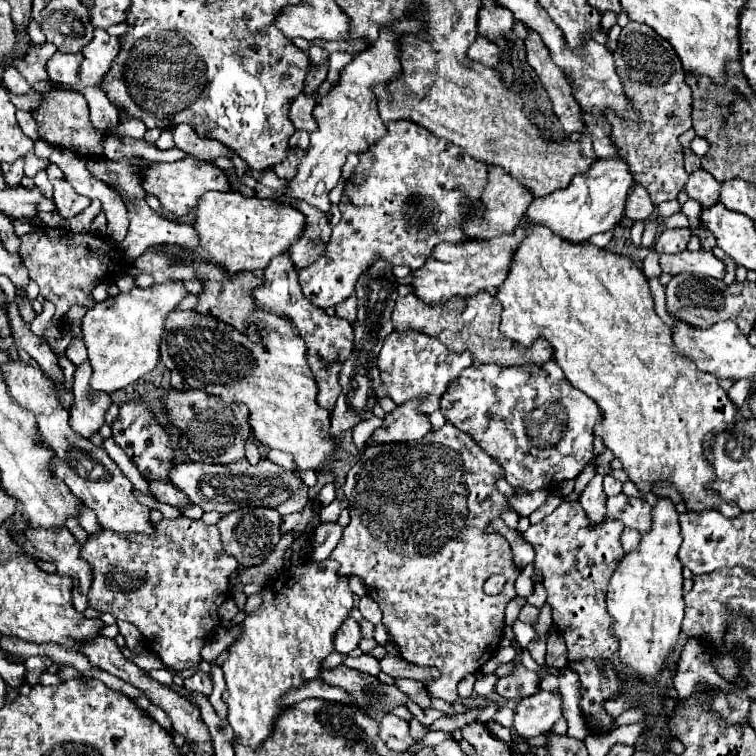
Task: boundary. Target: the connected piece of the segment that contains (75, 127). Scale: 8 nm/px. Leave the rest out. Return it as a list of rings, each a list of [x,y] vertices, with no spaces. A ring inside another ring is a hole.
[[[52,88],[42,94],[42,104],[40,108],[32,110],[32,118],[38,124],[38,138],[60,148],[68,148],[84,158],[100,158],[102,156],[102,132],[94,130],[90,118],[88,118],[88,102],[82,94],[62,90],[62,88]]]

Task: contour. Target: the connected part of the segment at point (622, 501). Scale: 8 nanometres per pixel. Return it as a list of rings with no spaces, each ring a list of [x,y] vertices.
[[[618,494],[618,496],[606,500],[606,510],[608,510],[606,518],[622,522],[628,528],[648,532],[652,526],[652,522],[650,522],[652,506],[648,506],[640,498],[630,498],[626,494]]]

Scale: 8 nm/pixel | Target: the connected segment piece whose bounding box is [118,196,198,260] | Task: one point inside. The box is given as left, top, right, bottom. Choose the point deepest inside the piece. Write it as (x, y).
(147, 228)

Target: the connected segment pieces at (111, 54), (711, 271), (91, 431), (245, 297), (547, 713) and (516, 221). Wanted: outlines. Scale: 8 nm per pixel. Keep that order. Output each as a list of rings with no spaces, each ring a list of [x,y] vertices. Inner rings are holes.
[[[94,30],[92,42],[82,50],[84,60],[80,64],[80,84],[98,86],[102,76],[110,70],[112,60],[118,56],[120,38],[108,36],[104,30]]]
[[[698,250],[698,252],[678,252],[670,256],[660,256],[660,268],[666,274],[702,274],[712,278],[724,278],[724,262],[718,260],[712,252]]]
[[[84,362],[74,372],[74,408],[70,410],[70,426],[84,438],[92,438],[104,424],[106,410],[110,408],[110,396],[94,392],[90,388],[90,364]]]
[[[202,266],[202,278],[206,278],[206,282],[202,284],[202,292],[198,294],[198,304],[196,304],[196,312],[200,314],[212,314],[214,318],[234,326],[236,330],[244,330],[242,328],[242,320],[254,310],[252,304],[252,296],[248,292],[252,292],[256,286],[260,286],[262,282],[262,272],[242,272],[242,274],[226,274],[220,266]]]
[[[540,690],[530,698],[522,698],[514,708],[512,730],[518,738],[530,740],[538,734],[546,734],[554,722],[562,716],[560,694]]]
[[[490,164],[488,166],[488,184],[486,184],[480,200],[484,204],[484,212],[482,212],[482,208],[474,206],[470,210],[470,214],[466,214],[466,222],[462,224],[462,232],[466,234],[468,240],[490,240],[490,238],[496,238],[502,234],[514,234],[514,230],[520,226],[522,218],[526,216],[532,194],[526,186],[518,184],[518,180],[514,176],[510,176],[502,166]]]

